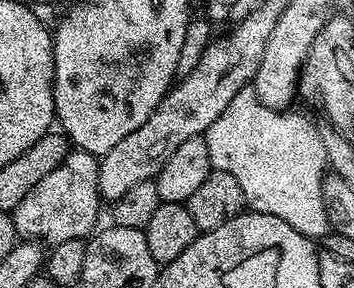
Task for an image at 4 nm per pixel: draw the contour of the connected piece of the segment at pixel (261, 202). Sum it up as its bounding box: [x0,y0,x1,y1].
[204,86,330,238]

